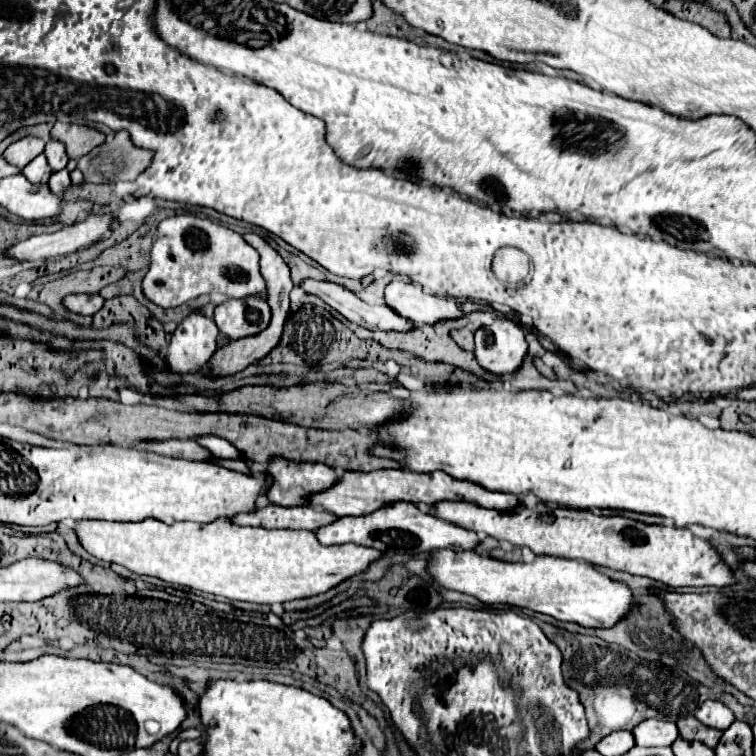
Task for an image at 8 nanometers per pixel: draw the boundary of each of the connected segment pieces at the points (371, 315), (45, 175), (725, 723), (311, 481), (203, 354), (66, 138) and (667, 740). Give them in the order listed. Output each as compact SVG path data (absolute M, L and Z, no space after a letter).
M308 279L302 283L302 289L306 293L318 295L324 303L340 311L348 321L370 329L370 331L412 331L414 323L400 317L392 307L388 305L370 305L364 303L356 293L344 289L336 283L326 281L312 281Z
M42 153L42 155L38 155L36 159L32 159L32 161L24 167L24 171L22 171L22 173L24 173L24 175L26 175L26 179L28 179L28 181L32 181L32 183L48 183L52 169L48 167L46 155Z
M704 701L702 707L696 711L696 719L700 723L704 723L706 727L712 727L712 729L728 729L730 723L734 721L734 715L732 711L720 703L720 701Z
M272 459L268 465L270 487L266 497L284 507L306 507L310 497L334 487L340 473L322 463L288 463L286 459Z
M202 313L188 315L174 331L164 365L172 373L198 373L216 351L218 327Z
M60 121L54 125L50 135L66 143L66 153L70 159L80 159L82 155L104 143L104 133L86 125L68 125Z
M648 719L638 723L632 729L632 735L638 747L666 747L674 743L674 739L678 737L678 729L672 721Z

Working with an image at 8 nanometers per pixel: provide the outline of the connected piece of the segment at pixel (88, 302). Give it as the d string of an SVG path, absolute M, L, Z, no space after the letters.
M80 293L80 295L66 295L62 299L62 305L72 311L72 313L78 313L78 315L94 315L100 307L102 307L104 299L94 293L94 295L86 295L86 293Z

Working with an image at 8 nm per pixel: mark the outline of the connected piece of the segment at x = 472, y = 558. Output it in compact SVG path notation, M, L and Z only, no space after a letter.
M434 551L430 557L428 565L430 575L446 589L454 589L460 593L468 593L476 599L480 599L484 605L512 605L512 607L522 607L530 609L536 613L550 615L558 621L566 623L576 623L580 627L594 627L594 629L608 629L614 627L616 621L626 619L634 607L638 605L634 601L634 595L626 583L614 581L596 567L584 563L584 561L572 561L572 559L560 559L560 557L548 557L548 555L538 555L532 563L504 563L498 559L482 557L476 555L474 551Z

